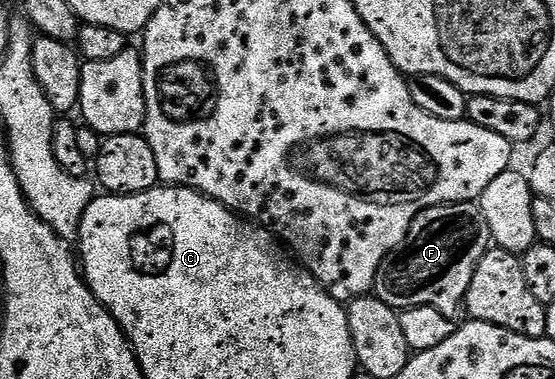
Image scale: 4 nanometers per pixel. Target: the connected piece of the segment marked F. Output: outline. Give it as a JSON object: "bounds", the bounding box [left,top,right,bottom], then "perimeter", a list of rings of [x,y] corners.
{"bounds":[372,201,491,315],"perimeter":[[[460,201],[421,210],[411,223],[405,242],[386,255],[377,269],[372,292],[395,310],[435,307],[450,315],[464,302],[471,275],[491,247],[487,219],[480,204]]]}

